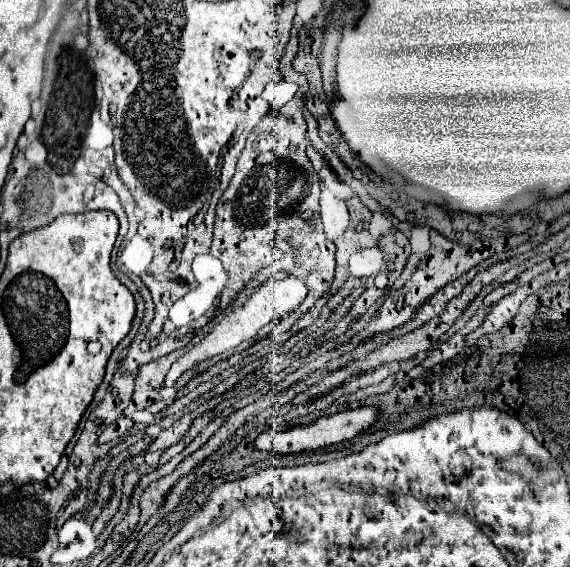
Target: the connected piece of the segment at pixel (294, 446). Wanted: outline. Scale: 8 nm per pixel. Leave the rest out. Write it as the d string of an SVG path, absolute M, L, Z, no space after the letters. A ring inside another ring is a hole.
M376 407L342 409L336 415L320 417L318 421L314 421L310 425L296 425L296 427L290 427L286 431L276 431L275 428L270 427L256 437L254 445L260 451L271 452L272 448L274 451L278 451L278 453L300 453L300 451L306 451L306 449L320 449L320 447L328 447L328 445L334 445L334 443L352 439L356 433L368 429L376 421L376 415L378 415L378 409Z

